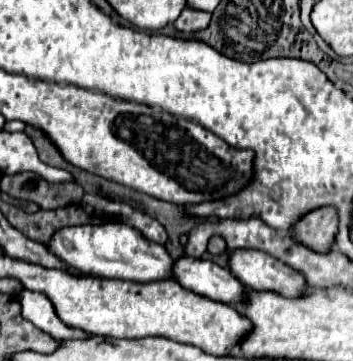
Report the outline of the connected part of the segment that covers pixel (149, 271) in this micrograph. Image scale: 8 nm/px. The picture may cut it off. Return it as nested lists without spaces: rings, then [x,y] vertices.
[[[105,222],[105,224],[83,224],[73,228],[61,228],[51,236],[51,244],[45,244],[51,254],[59,256],[67,266],[101,278],[119,278],[131,282],[151,282],[169,278],[173,258],[167,250],[147,240],[137,228],[123,222]]]

